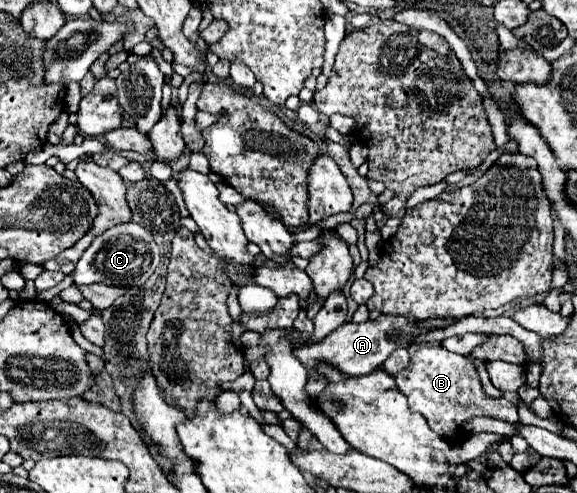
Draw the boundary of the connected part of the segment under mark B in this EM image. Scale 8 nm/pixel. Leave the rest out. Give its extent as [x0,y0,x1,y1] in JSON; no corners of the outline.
[395,345,517,443]

